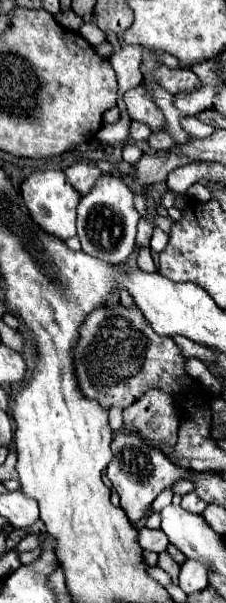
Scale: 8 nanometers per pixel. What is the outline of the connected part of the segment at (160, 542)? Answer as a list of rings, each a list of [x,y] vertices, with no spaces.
[[[142,527],[142,529],[138,531],[138,543],[140,543],[142,549],[154,551],[154,553],[162,553],[162,551],[166,551],[166,547],[168,547],[166,535],[164,535],[160,529],[158,529],[158,531],[152,531],[152,529],[148,529],[148,527]]]

